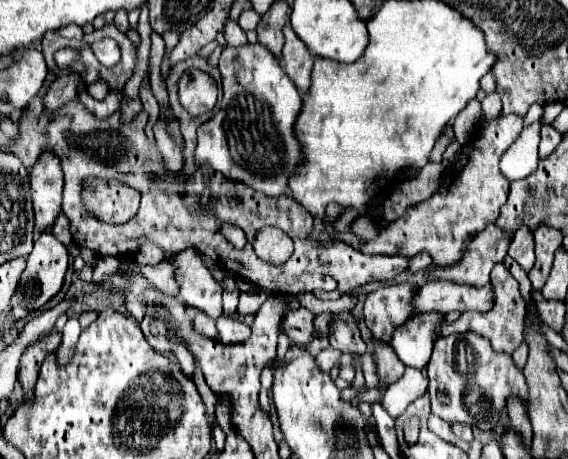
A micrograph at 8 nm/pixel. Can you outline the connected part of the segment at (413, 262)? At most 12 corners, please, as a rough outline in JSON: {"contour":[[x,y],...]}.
{"contour":[[428,253],[410,259],[410,273],[426,269],[432,263]]}

